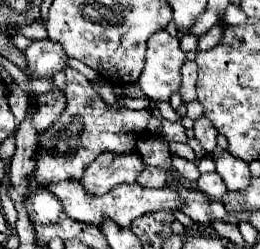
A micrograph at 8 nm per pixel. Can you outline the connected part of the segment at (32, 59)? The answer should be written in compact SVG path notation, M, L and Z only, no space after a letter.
M49 39L45 41L35 41L25 49L25 59L27 59L27 71L29 75L41 79L45 75L51 75L59 69L67 67L67 55L63 49L59 49L57 43L51 43Z

